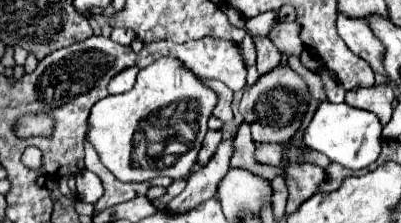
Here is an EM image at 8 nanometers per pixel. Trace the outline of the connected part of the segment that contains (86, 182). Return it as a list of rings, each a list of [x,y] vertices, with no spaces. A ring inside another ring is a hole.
[[[82,171],[76,175],[76,193],[78,193],[78,199],[96,203],[102,197],[102,183],[92,171]]]

